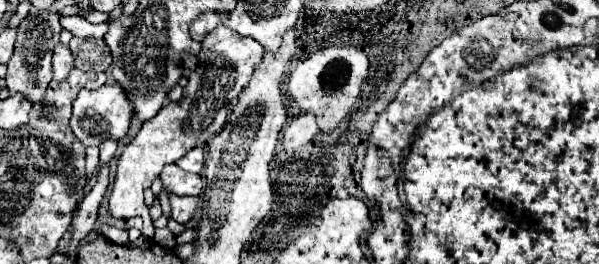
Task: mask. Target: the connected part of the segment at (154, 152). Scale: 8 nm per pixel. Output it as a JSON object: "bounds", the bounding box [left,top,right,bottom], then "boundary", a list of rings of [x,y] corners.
{"bounds":[109,24,263,218],"boundary":[[[219,24],[215,30],[205,34],[203,48],[199,52],[199,64],[197,70],[189,78],[189,88],[185,92],[189,94],[189,116],[187,116],[187,94],[177,102],[163,106],[159,114],[145,122],[137,136],[131,140],[131,144],[125,146],[123,154],[117,160],[117,176],[113,182],[113,192],[109,196],[109,214],[113,218],[135,218],[141,216],[143,210],[143,190],[151,186],[153,178],[161,174],[165,164],[177,162],[181,156],[185,156],[191,148],[197,144],[205,144],[211,136],[223,130],[227,120],[227,110],[233,98],[239,96],[243,86],[253,76],[253,70],[257,64],[261,64],[263,48],[253,38],[241,36],[233,30],[227,30],[227,26]]]}

